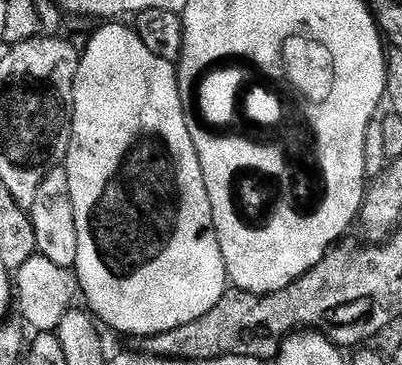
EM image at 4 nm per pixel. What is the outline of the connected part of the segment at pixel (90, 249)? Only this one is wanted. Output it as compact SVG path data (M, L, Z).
M101 24L89 38L85 50L81 54L81 62L77 65L77 79L73 82L71 99L71 137L69 152L63 163L64 173L71 176L69 195L75 208L75 228L79 240L75 282L85 293L89 301L88 309L95 315L98 323L110 326L121 334L130 334L134 340L147 336L155 336L159 332L171 332L171 328L179 328L182 324L191 324L191 320L199 320L219 304L230 285L229 273L225 270L223 252L219 248L219 240L213 223L211 212L211 196L207 196L207 184L203 180L203 168L199 164L199 152L195 152L195 144L191 140L191 132L187 128L185 106L181 103L181 93L177 83L177 71L174 63L166 58L155 56L147 44L137 35L136 29L129 24Z

